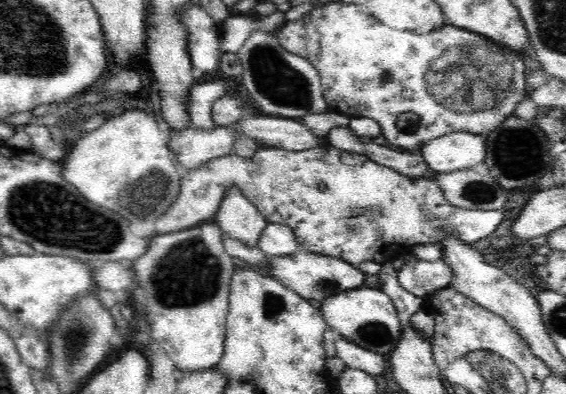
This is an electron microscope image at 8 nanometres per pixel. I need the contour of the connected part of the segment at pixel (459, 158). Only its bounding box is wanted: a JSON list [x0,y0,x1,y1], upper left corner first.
[420,131,487,173]

